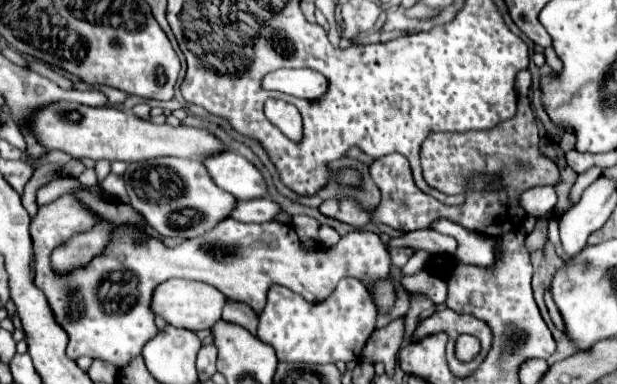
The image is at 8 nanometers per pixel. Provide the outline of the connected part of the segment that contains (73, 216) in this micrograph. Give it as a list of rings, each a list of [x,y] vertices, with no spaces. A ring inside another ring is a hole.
[[[72,195],[38,207],[36,217],[30,223],[30,235],[36,243],[36,277],[34,283],[48,297],[56,321],[68,333],[68,357],[78,359],[88,355],[102,359],[114,367],[124,367],[132,357],[142,353],[142,347],[152,339],[158,329],[154,325],[154,313],[150,309],[154,289],[168,279],[192,279],[204,281],[220,289],[228,299],[246,303],[254,313],[262,313],[266,295],[272,285],[282,285],[302,295],[308,303],[320,303],[336,289],[342,277],[354,277],[372,287],[376,281],[384,281],[390,273],[390,253],[386,243],[372,231],[352,231],[336,247],[318,247],[312,253],[300,247],[298,235],[292,225],[282,223],[240,223],[222,219],[216,229],[188,239],[170,249],[158,237],[142,237],[142,245],[134,245],[134,231],[124,227],[114,233],[114,241],[104,249],[100,257],[94,257],[86,269],[78,269],[72,275],[58,277],[52,273],[50,253],[62,245],[70,235],[82,233],[96,223],[92,213],[82,209]]]

